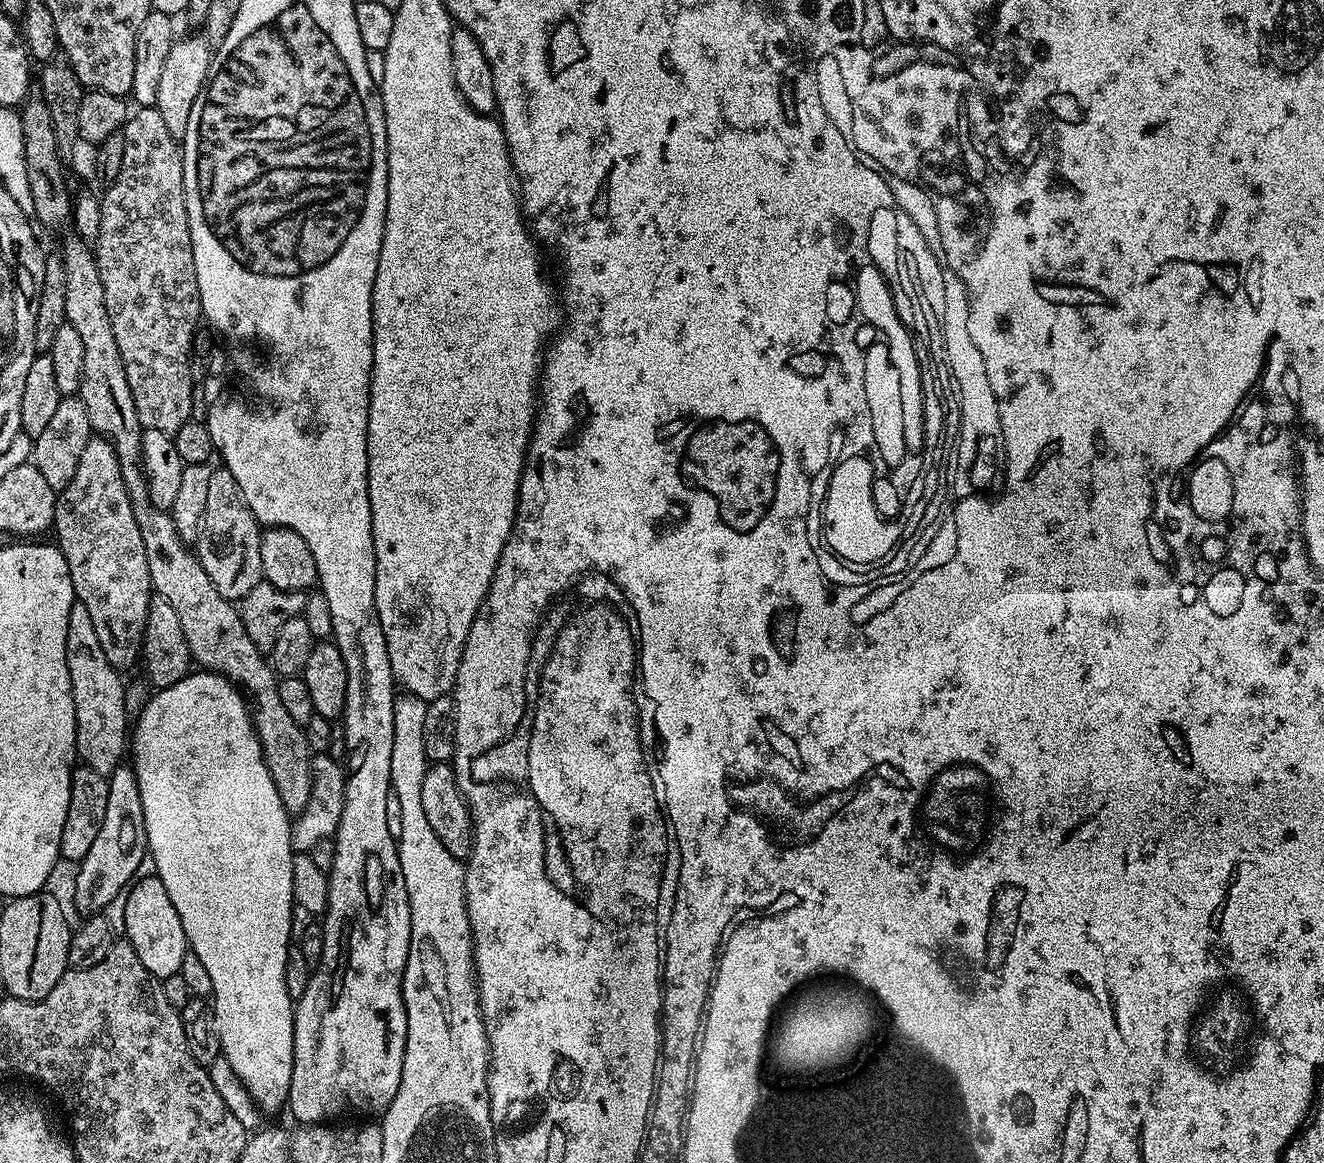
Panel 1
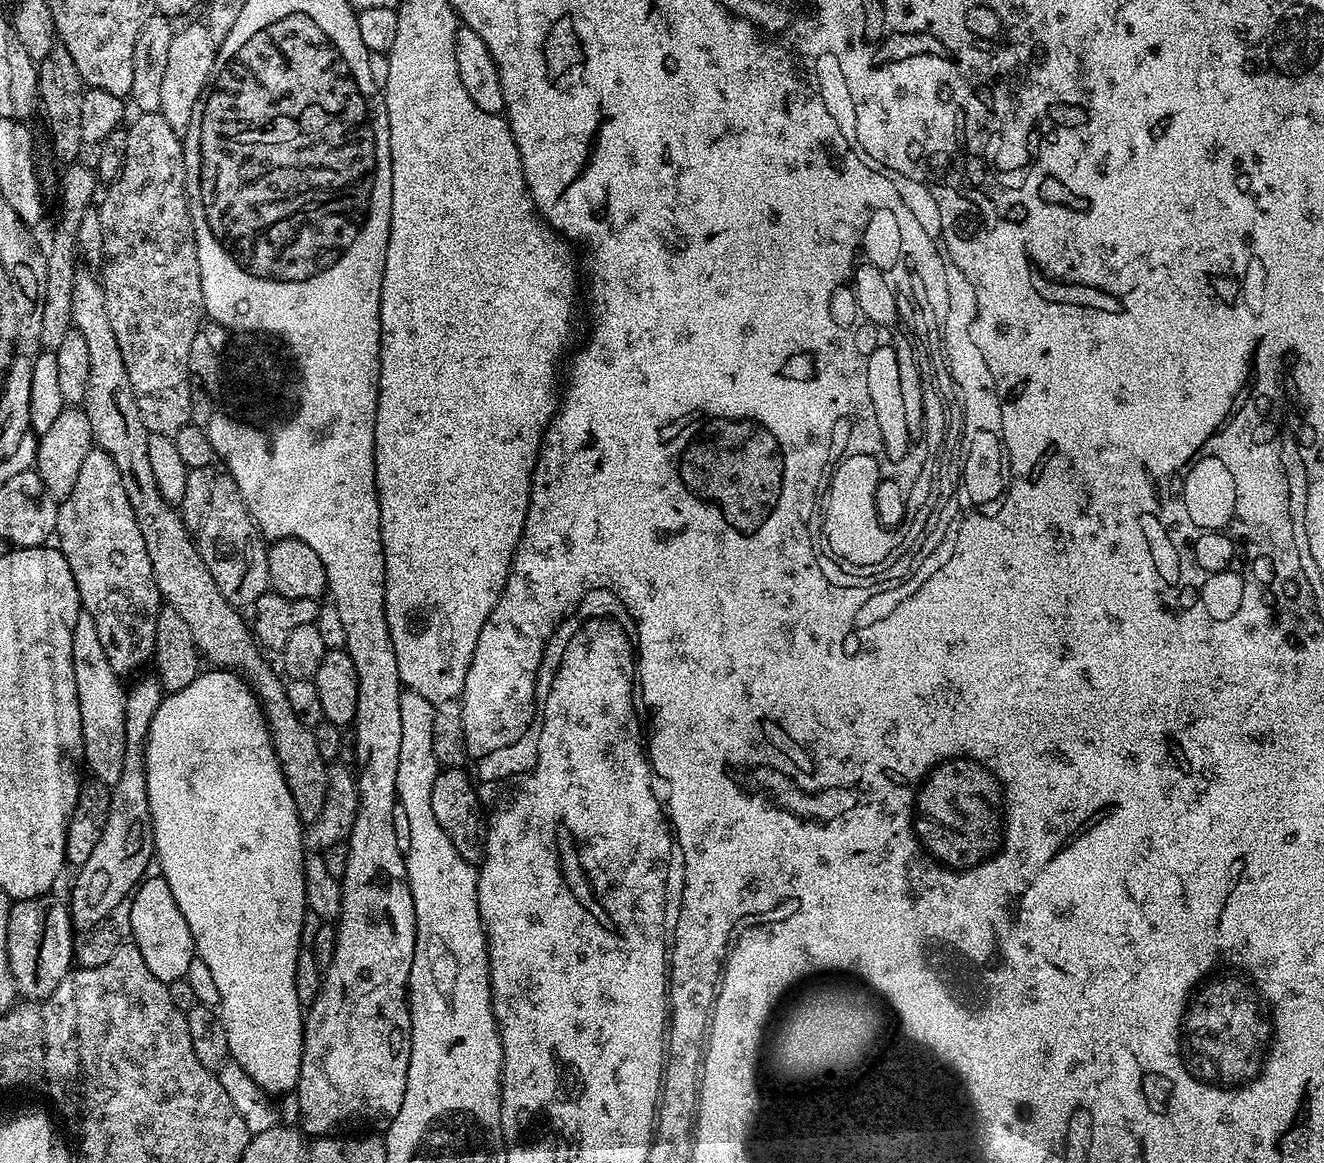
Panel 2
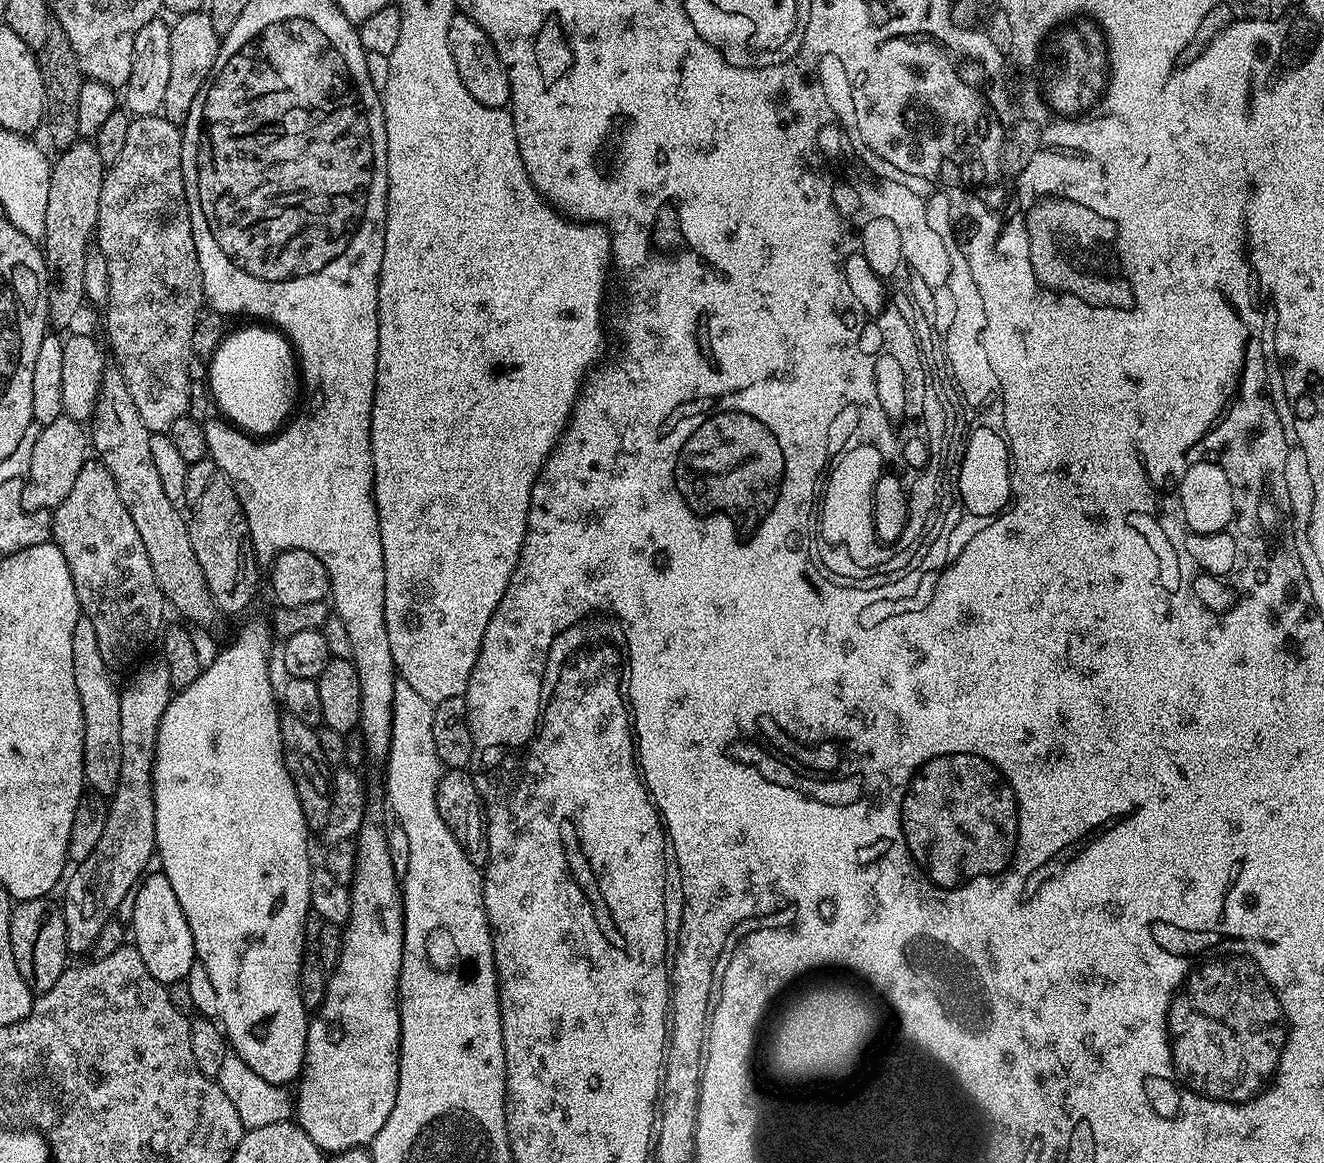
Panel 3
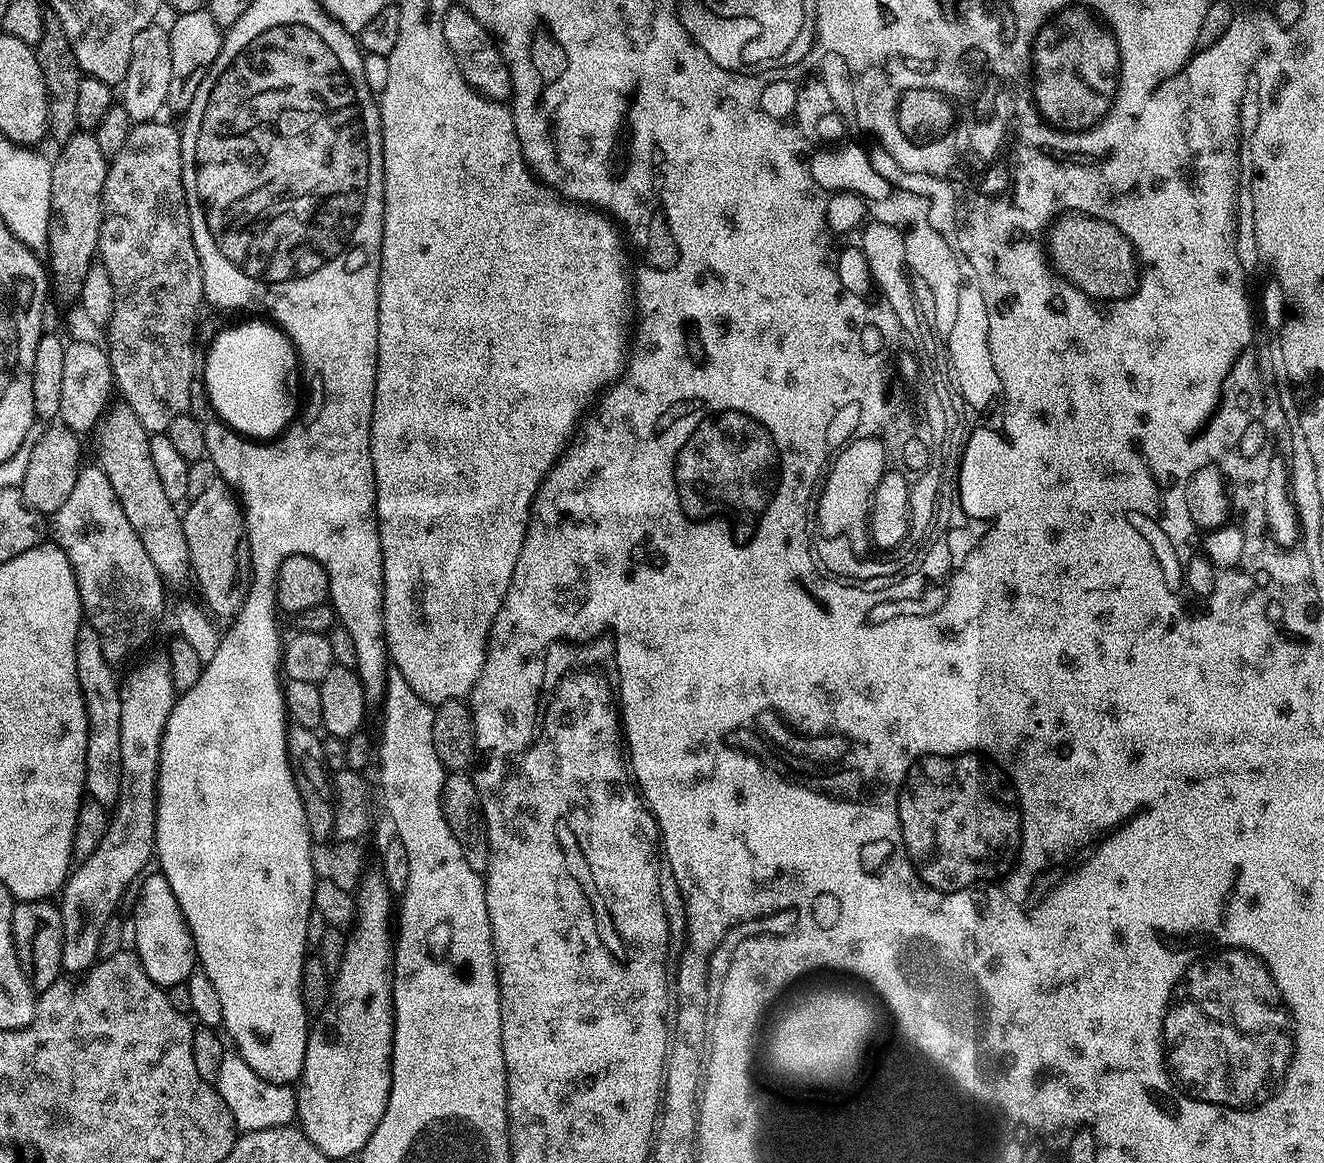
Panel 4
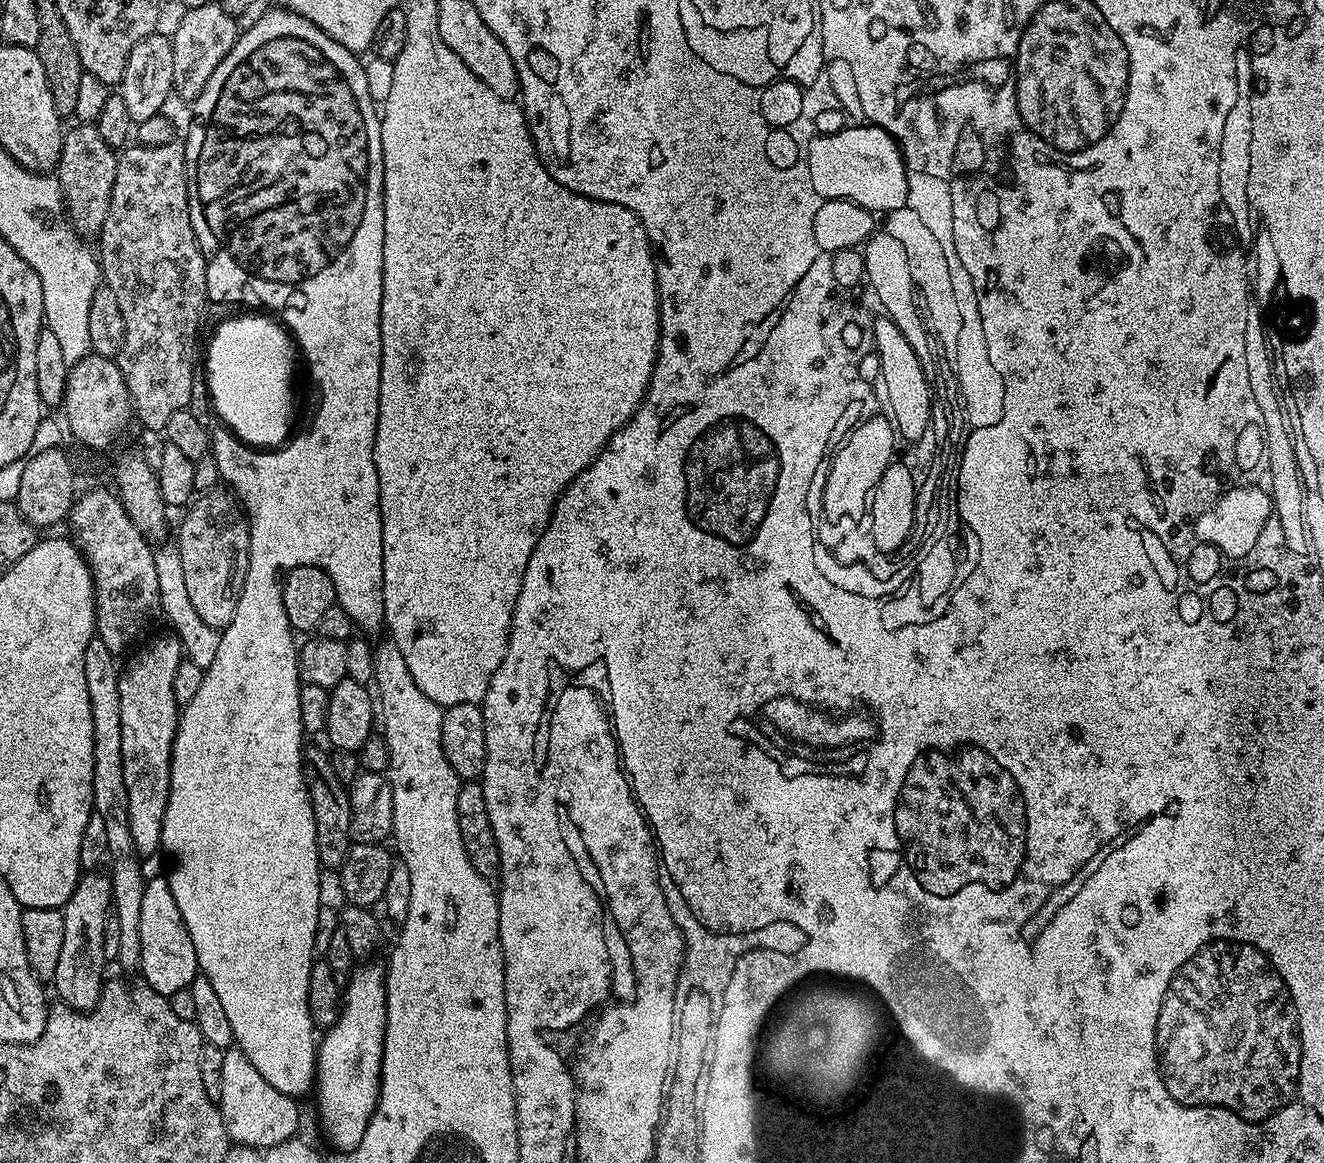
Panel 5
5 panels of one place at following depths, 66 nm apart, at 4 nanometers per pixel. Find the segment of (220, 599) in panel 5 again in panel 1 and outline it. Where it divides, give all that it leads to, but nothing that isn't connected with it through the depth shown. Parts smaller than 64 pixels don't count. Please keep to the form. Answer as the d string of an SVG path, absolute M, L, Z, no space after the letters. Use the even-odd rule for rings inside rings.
M223 466L213 467L210 494L206 497L206 514L202 518L194 554L200 560L202 570L206 570L210 582L214 582L214 590L218 590L222 598L239 602L264 580L261 531L262 525L250 510L234 474L230 474L230 470Z

